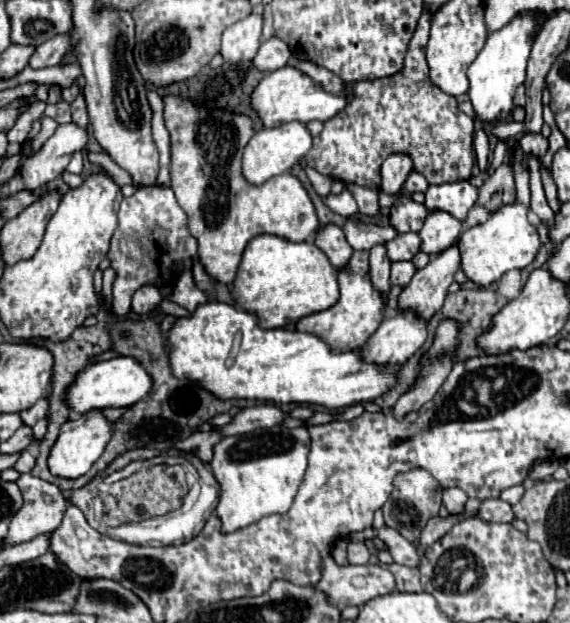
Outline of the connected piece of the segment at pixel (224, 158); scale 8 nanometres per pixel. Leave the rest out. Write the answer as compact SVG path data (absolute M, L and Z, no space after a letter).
M174 95L164 97L164 117L172 141L172 163L170 163L172 189L176 193L180 207L188 215L188 231L198 241L198 259L210 277L214 277L224 285L232 285L244 247L248 245L250 239L258 235L266 233L288 239L292 243L300 243L306 241L318 229L318 217L314 205L306 189L294 175L284 173L268 179L262 185L250 185L244 181L240 173L240 151L244 151L246 143L254 135L252 121L248 117L220 109L202 109L190 103L188 99Z

